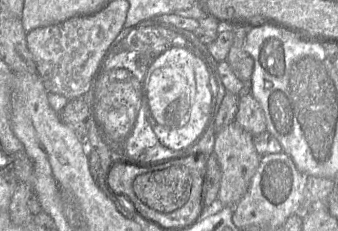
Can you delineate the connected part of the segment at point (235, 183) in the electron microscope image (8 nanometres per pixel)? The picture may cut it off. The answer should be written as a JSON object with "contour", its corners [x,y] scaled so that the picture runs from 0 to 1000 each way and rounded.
{"contour":[[[698,524],[648,567],[639,584],[633,667],[642,680],[657,745],[642,861],[663,896],[689,900],[713,866],[731,831],[743,771],[766,719],[772,675],[754,645],[749,593]]]}

